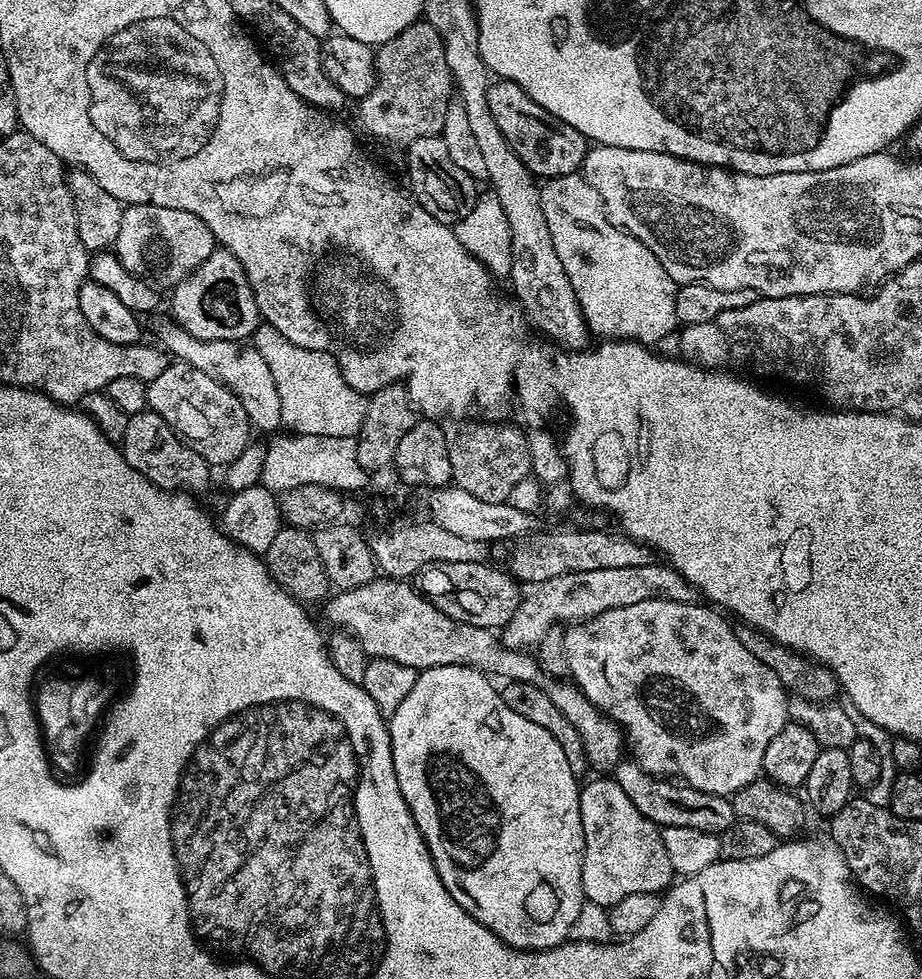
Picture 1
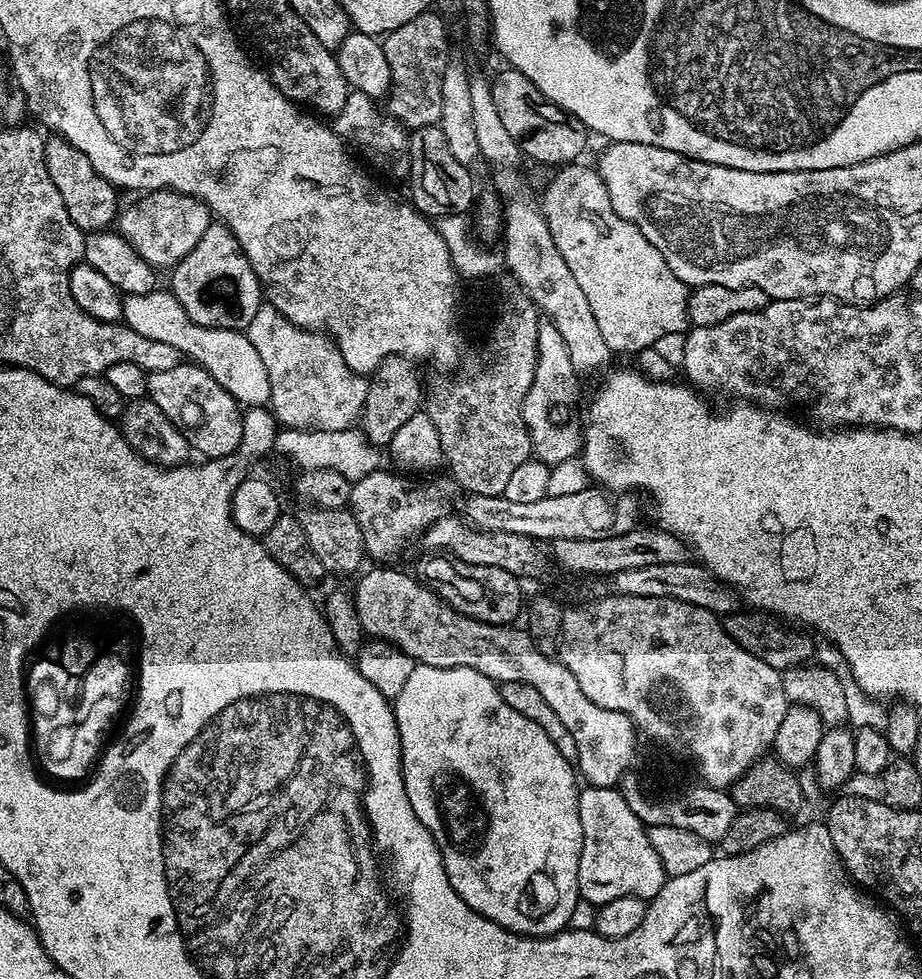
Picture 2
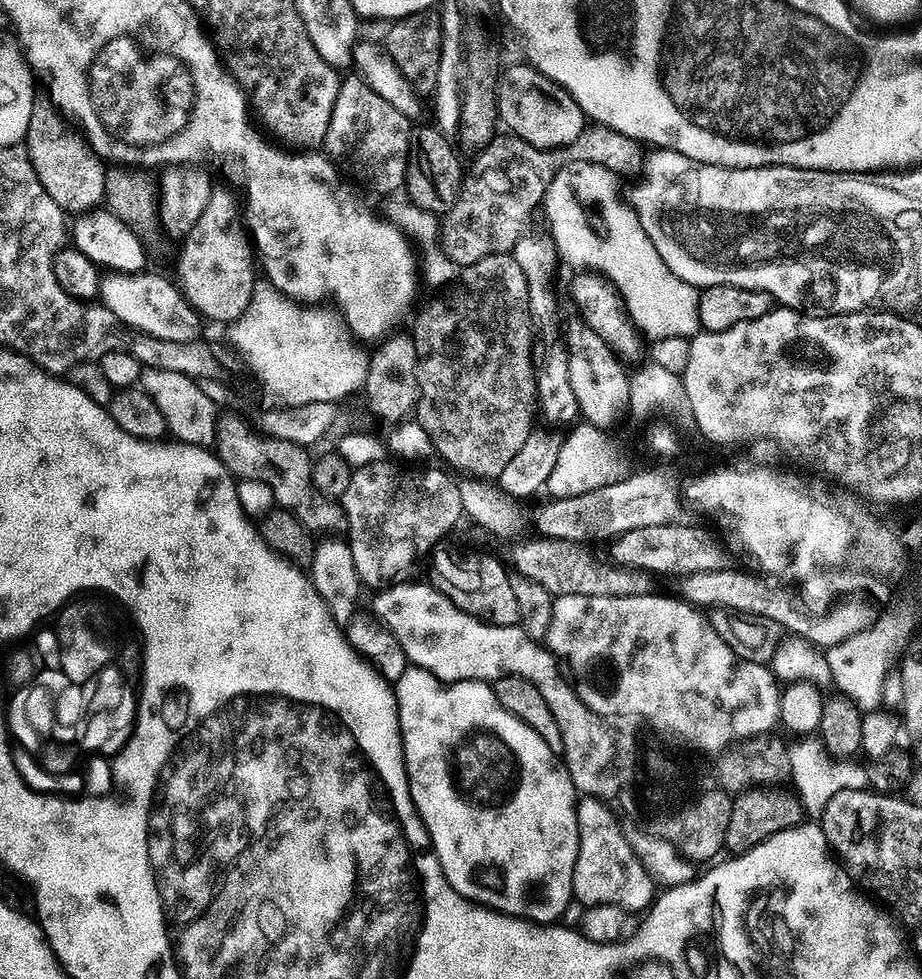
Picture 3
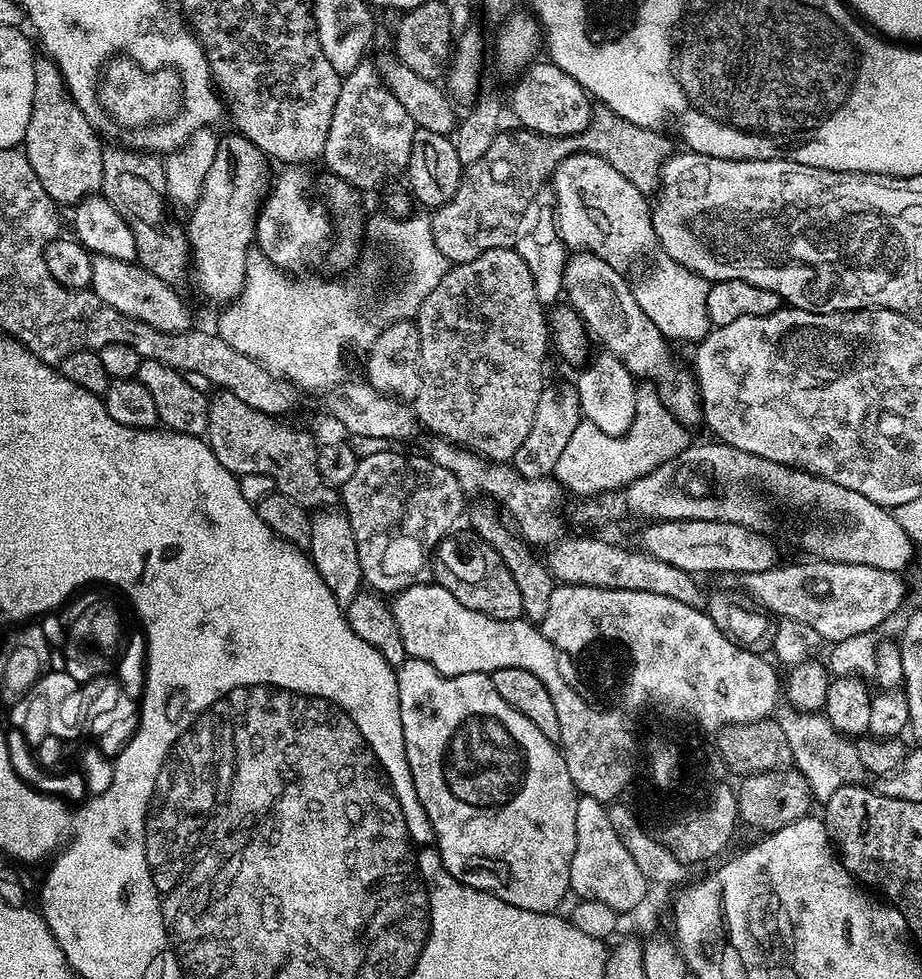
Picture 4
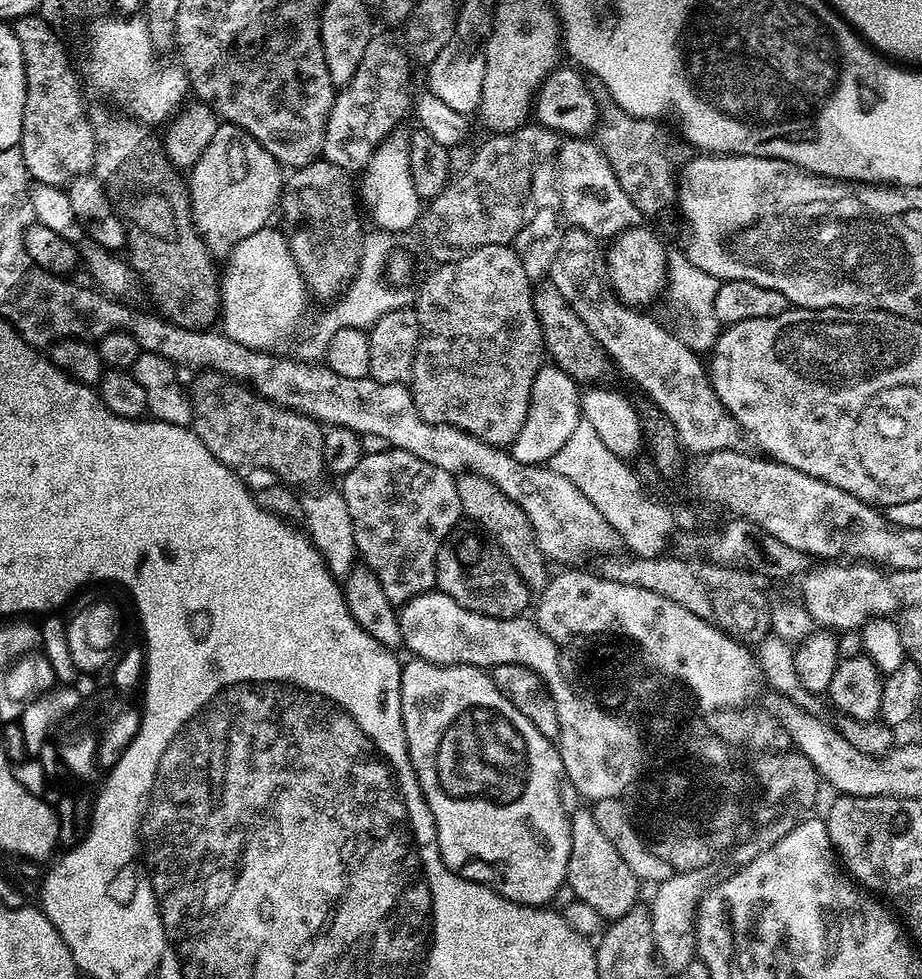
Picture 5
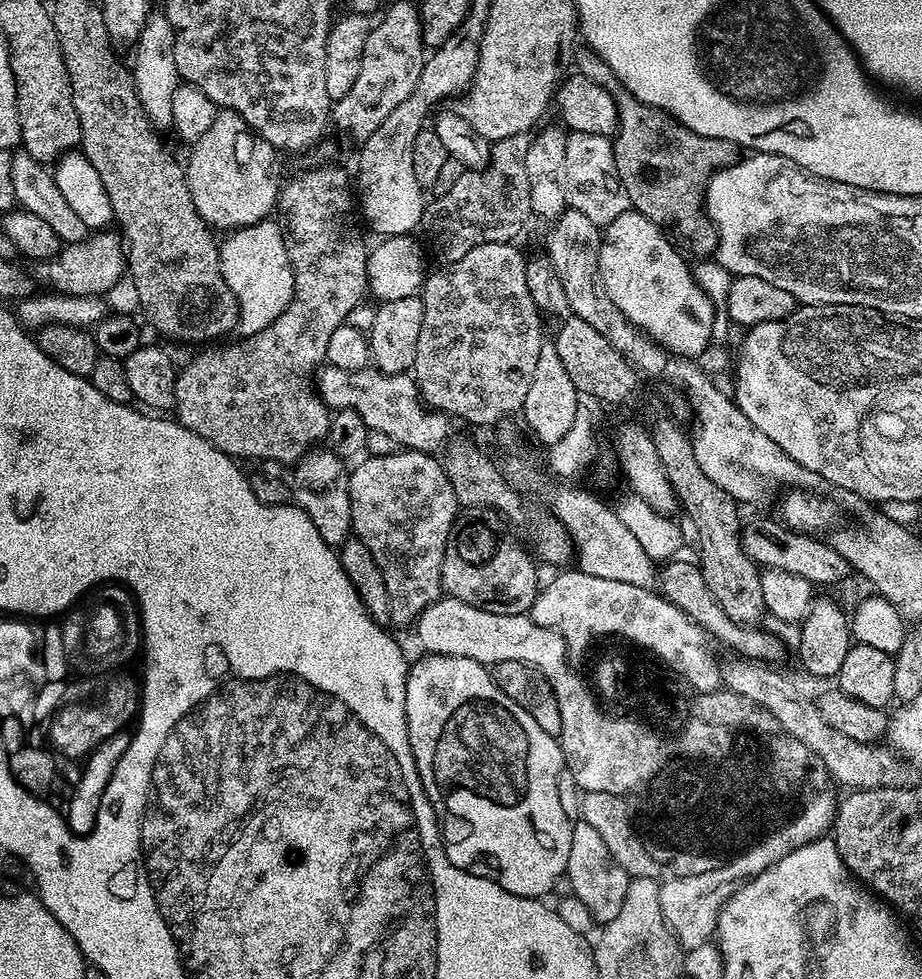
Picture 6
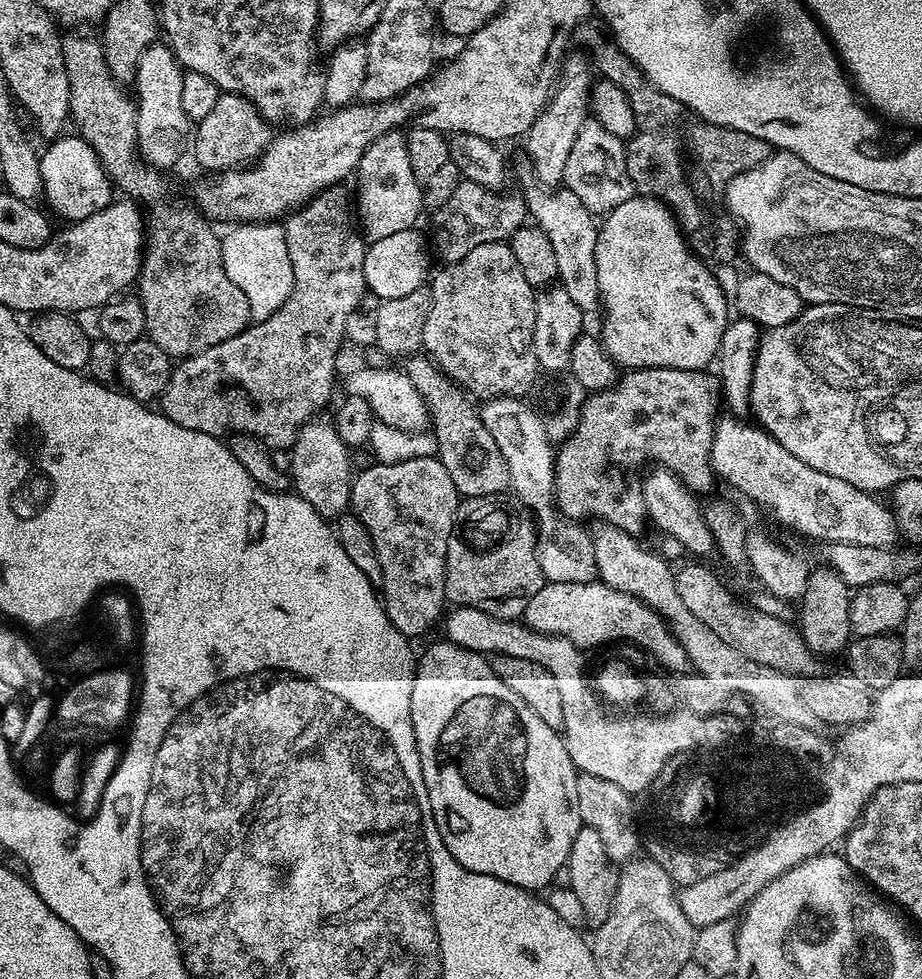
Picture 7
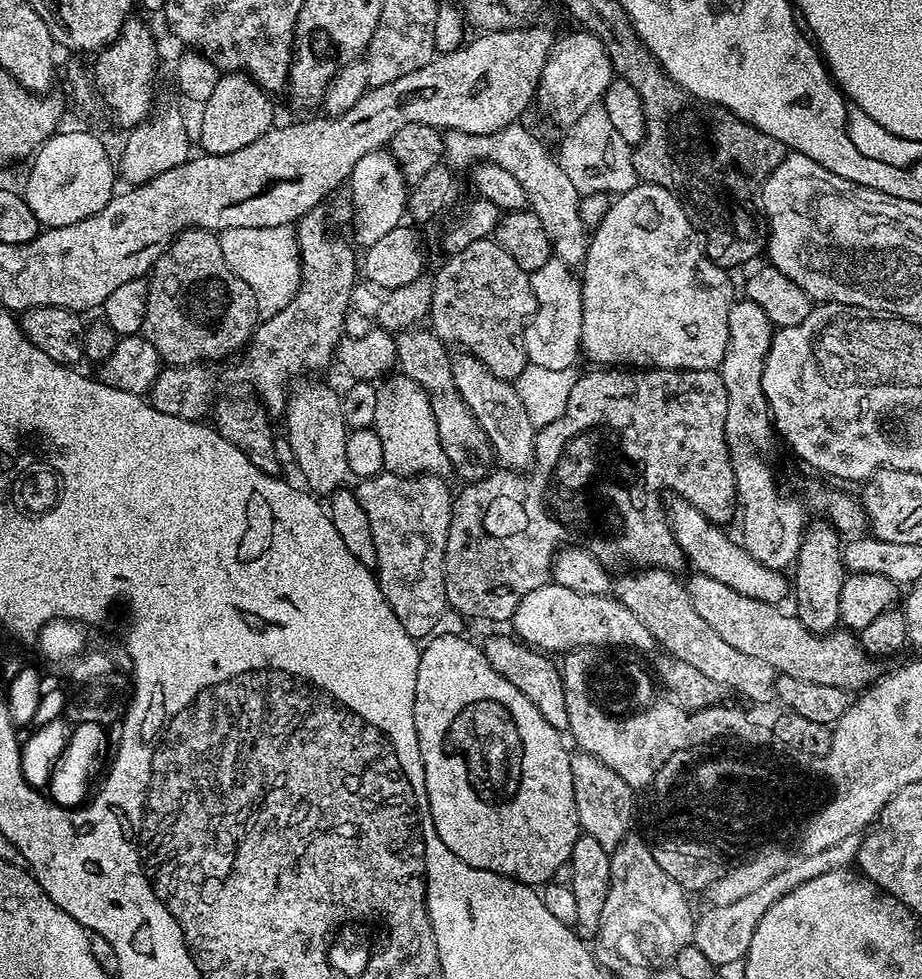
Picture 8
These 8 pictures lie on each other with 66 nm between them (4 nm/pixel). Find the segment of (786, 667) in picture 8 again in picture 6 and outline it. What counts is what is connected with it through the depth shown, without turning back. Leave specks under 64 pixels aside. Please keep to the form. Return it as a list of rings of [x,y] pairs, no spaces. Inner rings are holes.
[[[675,558],[667,561],[658,572],[658,591],[661,596],[665,596],[682,614],[686,614],[701,628],[708,633],[709,637],[717,645],[725,644],[728,648],[733,648],[737,657],[753,662],[776,662],[784,656],[784,648],[780,645],[780,640],[776,636],[771,636],[768,632],[763,632],[763,627],[749,626],[746,624],[736,624],[730,618],[726,618],[726,610],[714,602],[714,594],[706,586],[702,578],[702,570],[699,563],[683,558]]]

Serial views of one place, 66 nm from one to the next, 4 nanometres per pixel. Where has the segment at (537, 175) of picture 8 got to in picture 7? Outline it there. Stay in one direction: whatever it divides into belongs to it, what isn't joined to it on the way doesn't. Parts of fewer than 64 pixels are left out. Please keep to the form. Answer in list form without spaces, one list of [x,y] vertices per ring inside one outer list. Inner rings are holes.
[[[531,182],[525,188],[522,188],[522,195],[527,204],[527,211],[531,219],[544,231],[550,238],[550,246],[554,246],[554,259],[558,261],[558,284],[559,287],[574,298],[574,306],[578,306],[581,312],[591,314],[597,311],[600,304],[600,291],[598,290],[598,272],[594,266],[594,250],[596,249],[596,233],[598,231],[598,220],[592,211],[589,210],[567,186],[557,187],[555,190],[549,190],[539,182]]]

